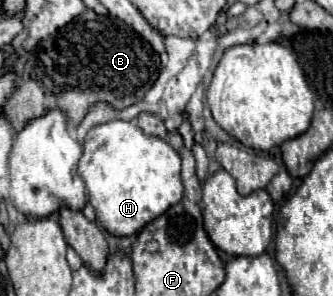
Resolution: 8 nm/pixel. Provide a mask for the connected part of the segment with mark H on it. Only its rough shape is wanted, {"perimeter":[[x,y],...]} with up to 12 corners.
{"perimeter":[[135,122],[93,126],[79,176],[99,224],[137,234],[183,198],[181,156]]}

